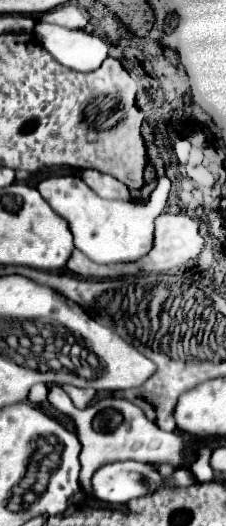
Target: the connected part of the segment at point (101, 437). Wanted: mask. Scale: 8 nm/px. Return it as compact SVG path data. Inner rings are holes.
M105 397L89 405L89 409L69 409L69 417L75 421L75 431L77 439L81 441L83 449L79 455L81 461L81 485L83 490L93 494L91 487L91 477L93 473L107 465L107 461L125 461L125 459L135 459L141 463L169 463L173 469L179 469L185 465L185 447L187 447L187 437L179 431L167 433L153 425L145 417L145 413L133 405L131 401L125 401L121 397Z

